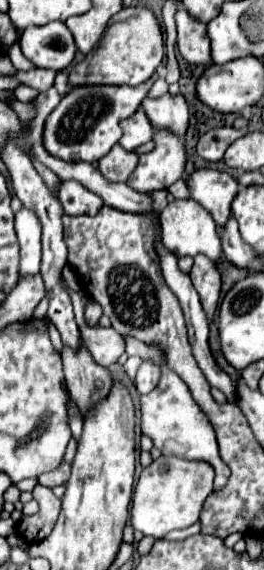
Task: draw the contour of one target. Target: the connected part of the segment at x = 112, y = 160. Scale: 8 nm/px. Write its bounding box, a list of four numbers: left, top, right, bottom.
[98,145,138,183]

